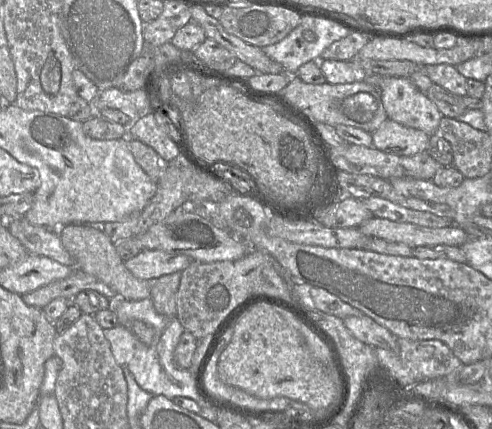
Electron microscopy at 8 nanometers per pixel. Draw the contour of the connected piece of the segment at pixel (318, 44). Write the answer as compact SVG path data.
M302 16L299 24L284 39L265 46L262 50L269 58L280 63L286 74L296 75L303 64L312 60L319 61L328 46L353 32L359 33L353 28L330 19L319 16Z

